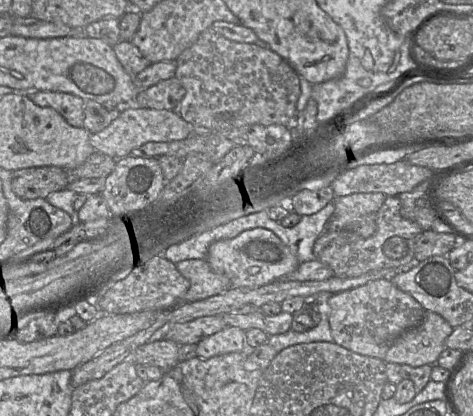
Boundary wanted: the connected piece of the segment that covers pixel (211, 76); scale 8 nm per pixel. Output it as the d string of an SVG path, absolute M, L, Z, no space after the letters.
M209 28L179 55L176 64L175 77L180 80L186 93L173 111L193 126L220 132L253 124L279 124L294 132L298 117L296 103L301 93L299 75L274 51L253 43L231 41Z

